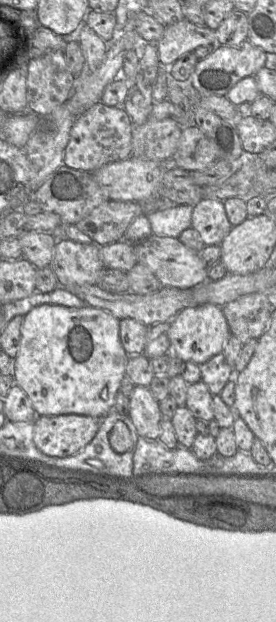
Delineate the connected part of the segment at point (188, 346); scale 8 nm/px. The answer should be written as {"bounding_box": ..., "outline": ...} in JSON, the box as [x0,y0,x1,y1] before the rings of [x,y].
{"bounding_box":[168,303,230,365],"outline":[[[212,303],[182,309],[171,320],[168,331],[171,353],[182,361],[193,361],[198,365],[223,352],[230,335],[229,325],[222,307]]]}

